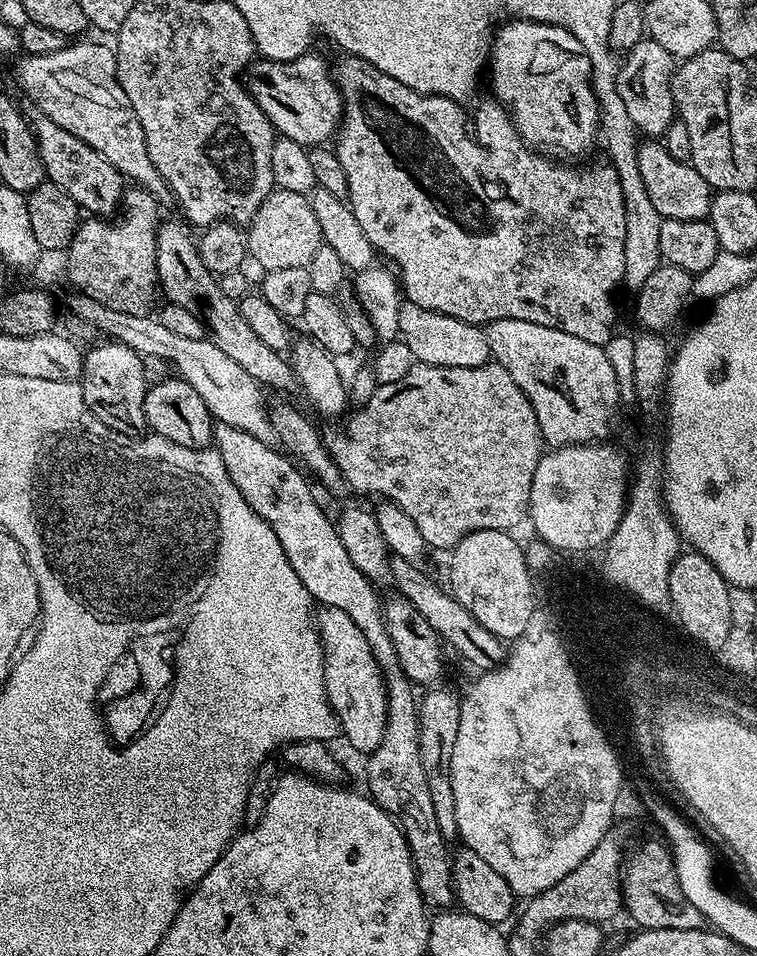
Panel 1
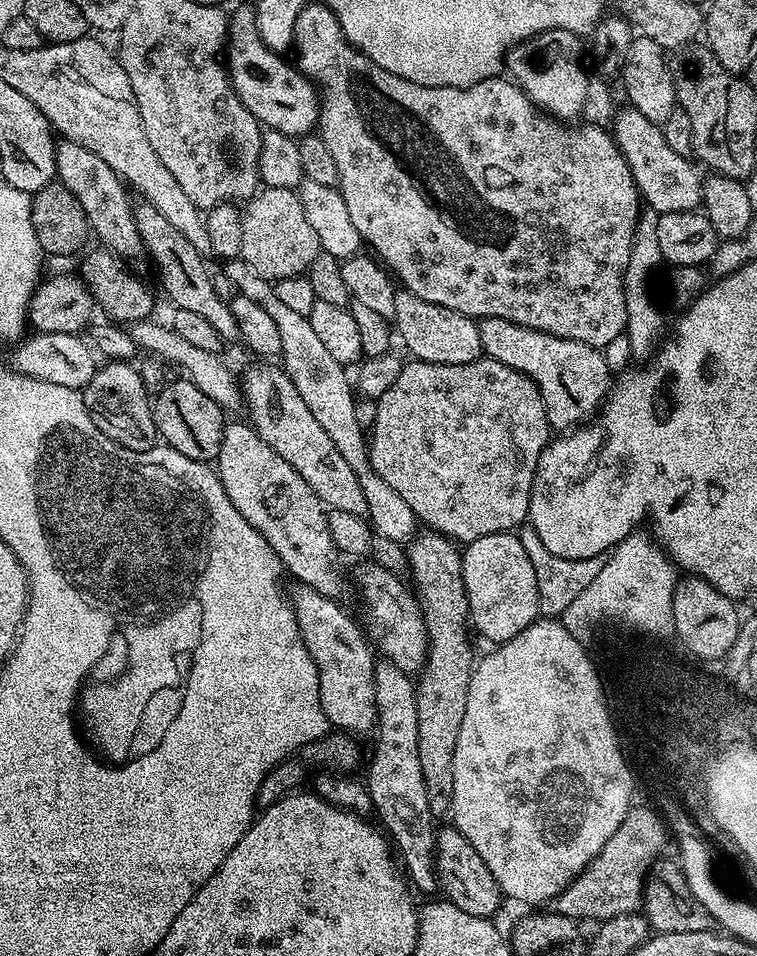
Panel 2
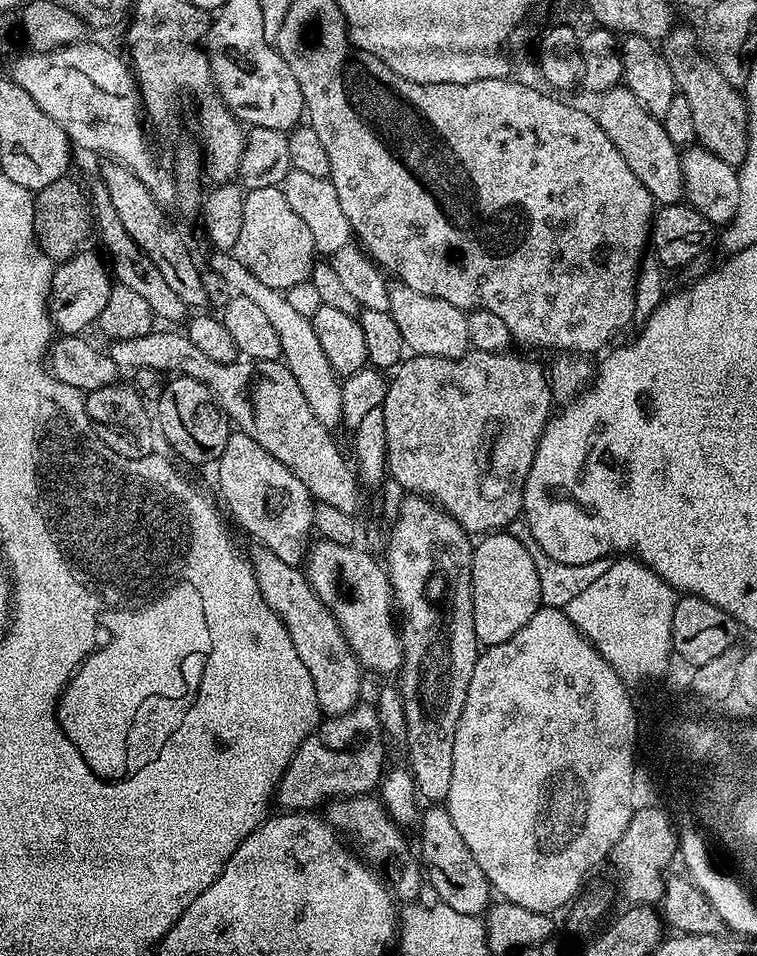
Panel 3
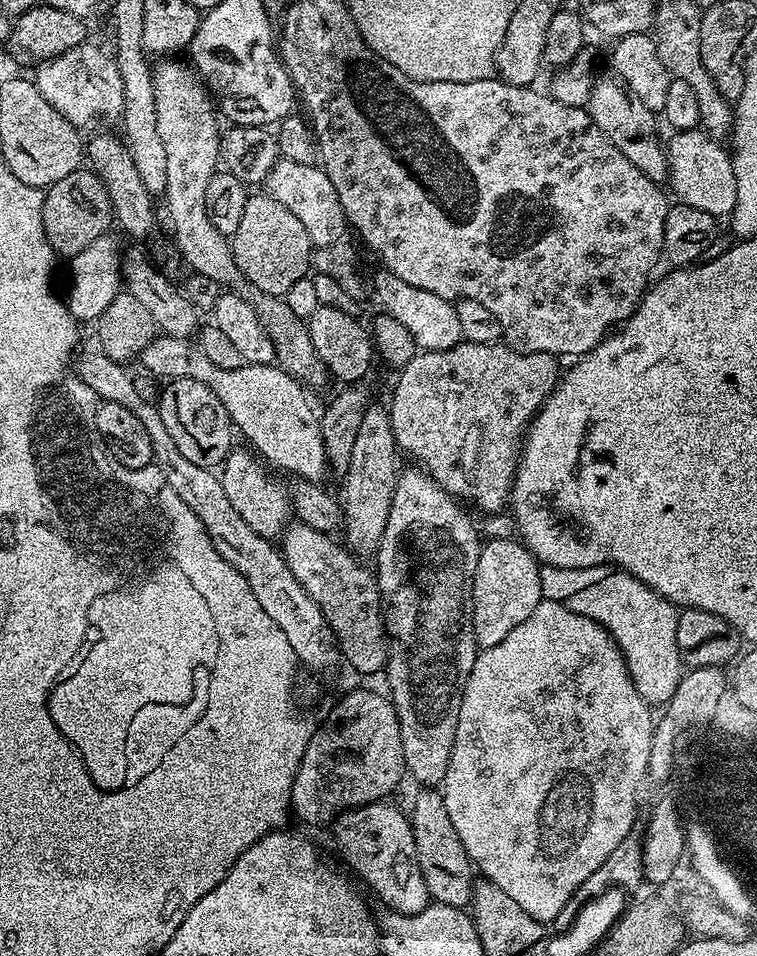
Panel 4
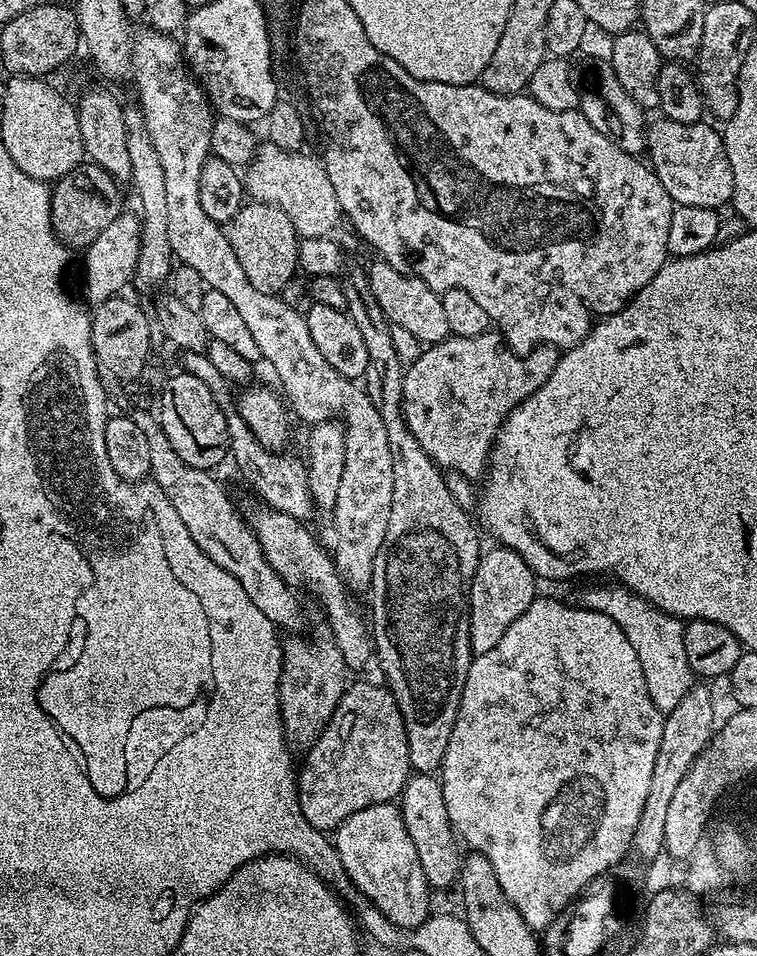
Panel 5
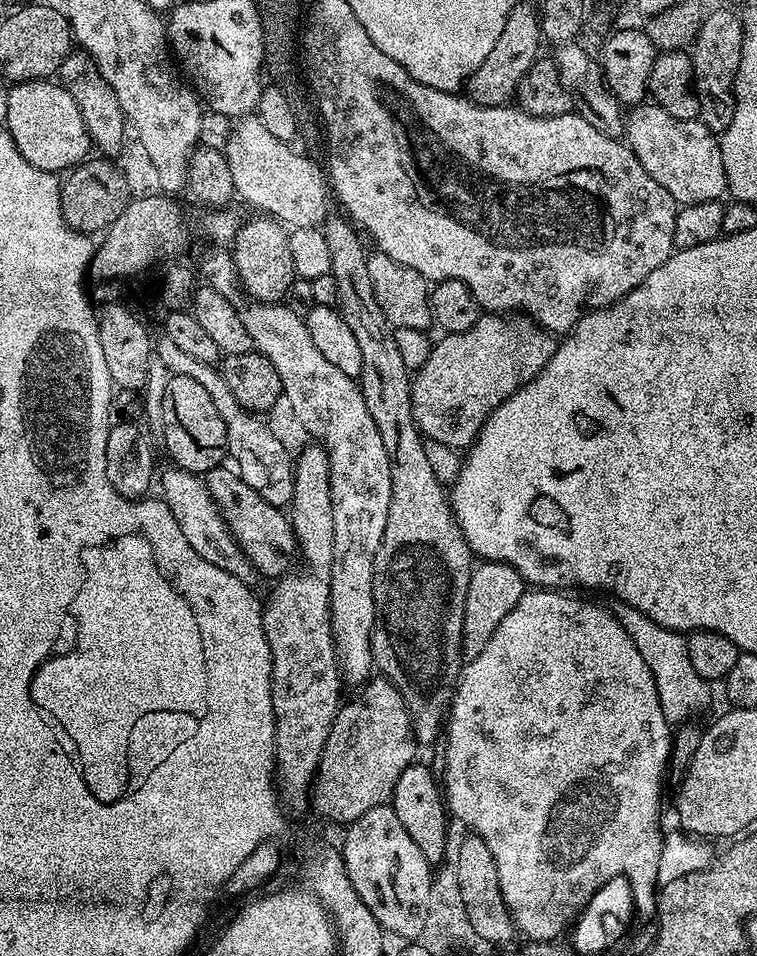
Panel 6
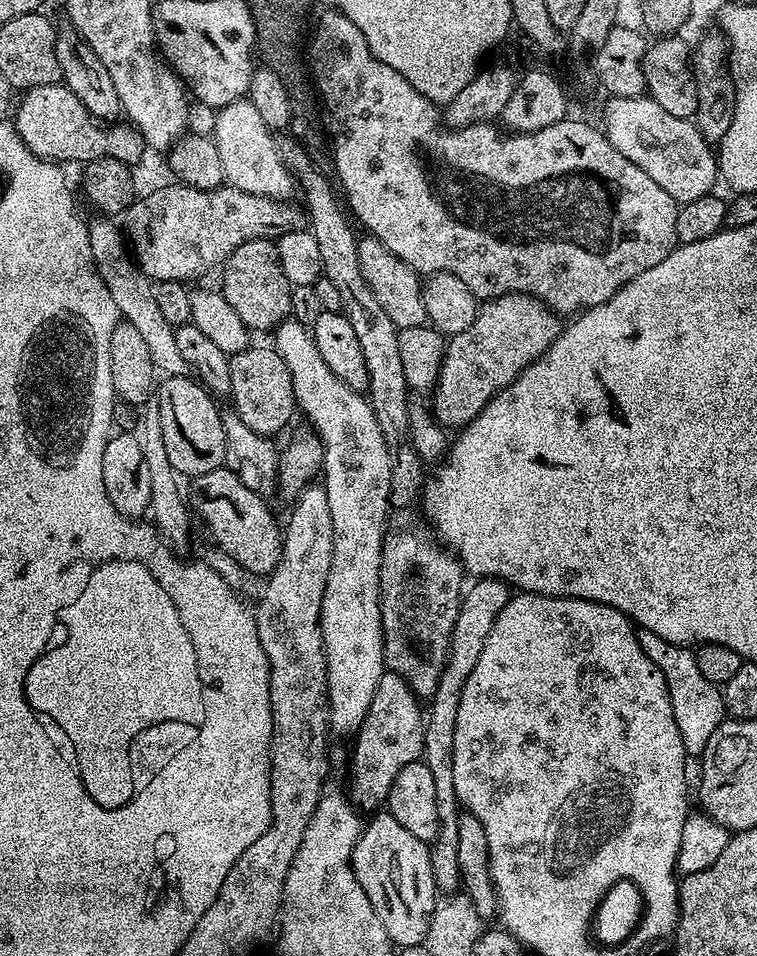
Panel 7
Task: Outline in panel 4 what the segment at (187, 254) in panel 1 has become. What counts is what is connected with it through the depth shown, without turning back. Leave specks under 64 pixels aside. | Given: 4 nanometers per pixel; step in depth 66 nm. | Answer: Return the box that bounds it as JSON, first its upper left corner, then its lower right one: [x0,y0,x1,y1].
[86,132,156,242]

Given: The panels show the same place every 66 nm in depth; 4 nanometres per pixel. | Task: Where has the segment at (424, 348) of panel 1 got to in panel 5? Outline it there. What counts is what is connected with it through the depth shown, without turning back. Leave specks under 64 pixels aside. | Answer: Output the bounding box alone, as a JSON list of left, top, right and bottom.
[366,258,451,346]

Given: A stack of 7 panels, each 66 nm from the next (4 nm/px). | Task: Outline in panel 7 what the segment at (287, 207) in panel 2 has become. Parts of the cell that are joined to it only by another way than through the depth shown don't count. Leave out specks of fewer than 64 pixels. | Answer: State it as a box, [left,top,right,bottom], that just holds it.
[222,240,293,333]

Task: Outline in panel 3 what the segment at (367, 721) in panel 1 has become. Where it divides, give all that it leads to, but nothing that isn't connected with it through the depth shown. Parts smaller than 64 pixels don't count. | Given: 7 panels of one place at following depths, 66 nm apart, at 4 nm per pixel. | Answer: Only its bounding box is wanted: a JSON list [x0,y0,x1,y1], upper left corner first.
[250,546,362,717]

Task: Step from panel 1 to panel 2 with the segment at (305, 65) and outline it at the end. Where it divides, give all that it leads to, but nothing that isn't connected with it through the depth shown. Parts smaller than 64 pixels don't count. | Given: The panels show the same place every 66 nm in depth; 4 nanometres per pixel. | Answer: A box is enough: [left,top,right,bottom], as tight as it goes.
[226,6,320,138]

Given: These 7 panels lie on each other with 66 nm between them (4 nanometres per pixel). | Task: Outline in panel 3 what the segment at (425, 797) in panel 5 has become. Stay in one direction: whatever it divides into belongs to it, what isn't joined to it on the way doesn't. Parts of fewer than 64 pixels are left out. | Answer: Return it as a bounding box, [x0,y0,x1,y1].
[418,807,494,917]

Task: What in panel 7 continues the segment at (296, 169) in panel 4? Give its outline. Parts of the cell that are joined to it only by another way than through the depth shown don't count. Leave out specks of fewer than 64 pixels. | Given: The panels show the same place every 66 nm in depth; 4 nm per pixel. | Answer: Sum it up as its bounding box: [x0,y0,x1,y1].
[214,98,294,200]

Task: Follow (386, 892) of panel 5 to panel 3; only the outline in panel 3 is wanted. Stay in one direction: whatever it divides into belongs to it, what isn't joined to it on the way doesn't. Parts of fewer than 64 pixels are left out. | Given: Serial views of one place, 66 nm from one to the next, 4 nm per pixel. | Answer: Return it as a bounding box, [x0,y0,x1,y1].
[322,795,422,902]

